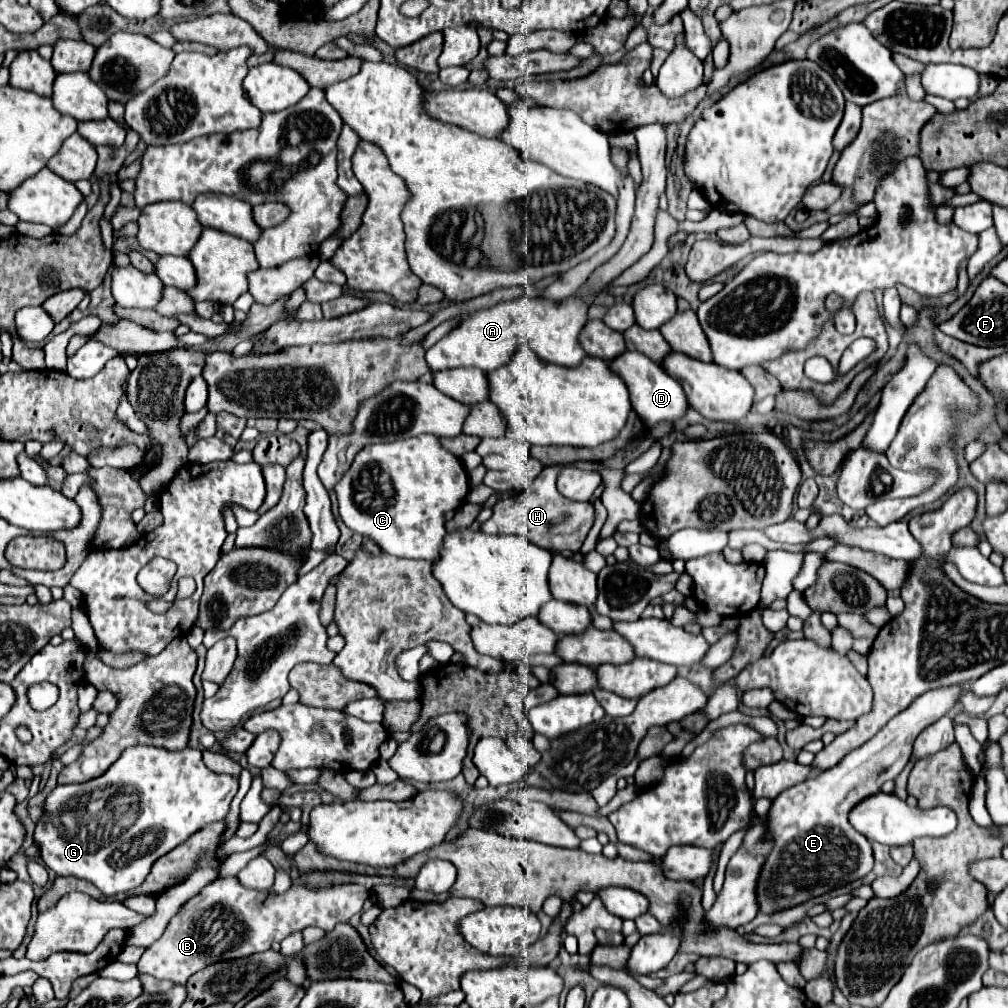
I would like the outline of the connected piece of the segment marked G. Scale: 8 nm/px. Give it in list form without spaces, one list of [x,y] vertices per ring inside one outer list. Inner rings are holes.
[[[146,745],[128,747],[104,775],[80,785],[58,785],[52,789],[44,799],[44,815],[36,823],[34,841],[40,847],[46,867],[56,875],[86,879],[104,895],[126,893],[146,879],[158,857],[178,847],[206,823],[222,821],[236,791],[238,779],[210,771],[202,761],[202,751],[198,749],[186,747],[182,751],[166,751]]]

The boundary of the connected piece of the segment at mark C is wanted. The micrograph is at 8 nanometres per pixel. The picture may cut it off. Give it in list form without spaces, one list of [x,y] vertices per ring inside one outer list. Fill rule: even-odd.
[[[418,435],[394,443],[364,447],[334,487],[338,511],[348,529],[374,541],[384,553],[434,561],[446,535],[444,515],[460,507],[470,491],[468,473],[460,457],[440,445],[438,435]],[[380,477],[390,479],[394,493],[376,493]]]

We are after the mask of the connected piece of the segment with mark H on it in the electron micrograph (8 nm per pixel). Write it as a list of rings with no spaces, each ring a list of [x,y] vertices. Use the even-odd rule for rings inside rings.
[[[544,467],[536,477],[530,491],[502,499],[494,505],[494,515],[482,525],[482,531],[490,534],[520,535],[530,539],[542,549],[558,549],[566,555],[578,553],[588,531],[594,525],[594,505],[592,503],[572,503],[556,489],[556,467]]]

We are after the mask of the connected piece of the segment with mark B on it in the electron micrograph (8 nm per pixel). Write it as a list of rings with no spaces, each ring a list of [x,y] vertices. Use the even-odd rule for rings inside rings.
[[[218,877],[180,907],[180,911],[166,925],[162,937],[144,951],[136,967],[140,973],[148,973],[156,979],[186,983],[194,973],[212,963],[242,959],[254,953],[268,951],[274,941],[282,941],[290,933],[302,931],[310,925],[332,931],[336,923],[350,921],[352,915],[362,911],[362,899],[368,899],[368,891],[356,883],[330,885],[320,889],[292,885],[284,895],[276,895],[272,889],[246,889],[236,877]],[[226,921],[234,921],[232,927],[236,933],[236,945],[218,955],[214,953],[214,947],[216,941],[222,937],[220,931],[228,927]]]

